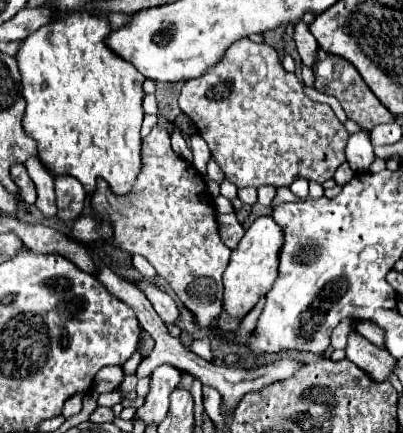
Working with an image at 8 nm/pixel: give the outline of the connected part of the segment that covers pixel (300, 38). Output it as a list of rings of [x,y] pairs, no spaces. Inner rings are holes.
[[[297,23],[295,25],[295,35],[293,35],[295,43],[297,43],[297,51],[299,51],[299,57],[301,61],[307,65],[307,67],[313,67],[315,63],[315,53],[317,53],[317,41],[315,37],[311,35],[309,27],[305,23]]]

